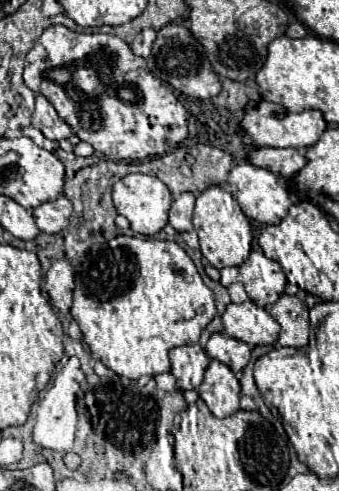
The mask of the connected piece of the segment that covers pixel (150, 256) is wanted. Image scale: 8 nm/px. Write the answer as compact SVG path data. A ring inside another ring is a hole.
M117 235L107 243L93 245L87 261L81 263L75 275L71 315L79 323L83 341L89 345L91 355L119 377L125 375L129 379L139 379L143 375L155 377L169 371L169 349L197 343L201 331L215 313L213 291L203 283L191 257L175 241Z

